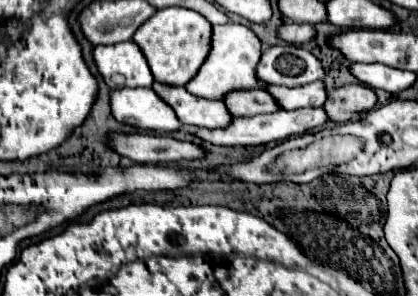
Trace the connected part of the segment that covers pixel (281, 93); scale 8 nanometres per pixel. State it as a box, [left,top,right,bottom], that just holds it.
[268,80,326,110]

